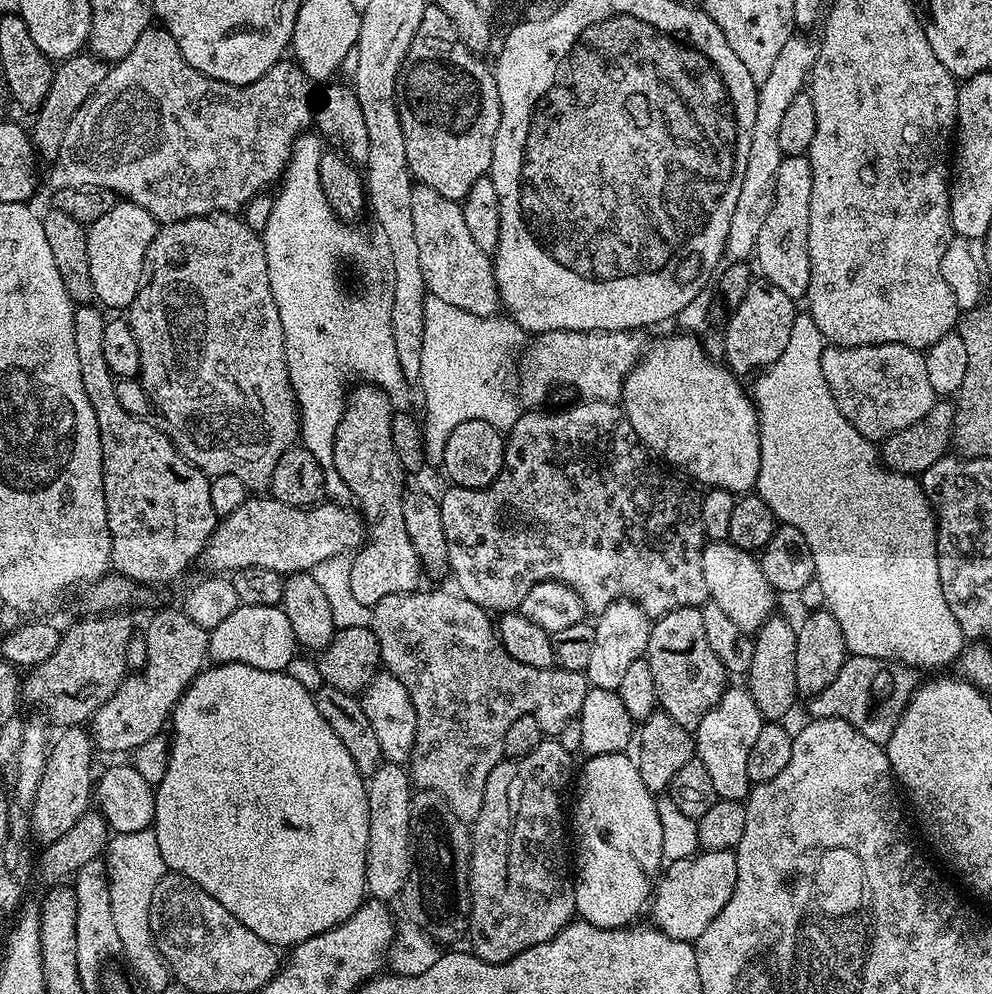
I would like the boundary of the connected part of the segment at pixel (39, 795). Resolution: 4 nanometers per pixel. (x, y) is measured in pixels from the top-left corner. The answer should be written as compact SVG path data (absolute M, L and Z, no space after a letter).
M68 726L60 737L51 741L46 758L46 770L34 794L30 813L30 832L41 840L41 845L54 843L89 811L94 800L94 773L92 774L92 737L83 727Z

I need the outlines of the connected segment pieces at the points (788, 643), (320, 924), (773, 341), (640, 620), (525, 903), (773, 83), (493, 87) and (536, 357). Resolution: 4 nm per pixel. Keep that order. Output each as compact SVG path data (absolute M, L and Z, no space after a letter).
M780 614L769 616L767 622L754 634L754 662L746 677L746 687L754 698L754 706L763 714L765 721L780 722L798 701L794 678L794 654L796 653L796 628Z
M217 664L215 666L205 667L204 671L196 675L194 682L186 689L175 708L172 709L170 732L171 728L169 765L166 766L165 777L154 788L156 798L154 831L158 838L158 850L162 850L162 858L164 859L164 866L167 871L182 874L186 878L190 878L190 882L202 886L202 890L206 890L206 894L210 894L210 898L222 902L222 906L226 906L226 910L230 910L230 914L234 914L234 918L238 918L238 922L242 922L242 926L254 930L254 934L258 934L258 938L262 938L265 942L273 946L281 946L280 944L295 946L306 942L310 938L314 938L318 934L322 934L326 930L330 930L334 926L346 922L346 918L350 918L360 909L360 905L366 899L366 846L368 845L368 835L370 834L368 785L365 777L361 776L359 770L354 766L354 758L350 758L350 753L346 751L346 746L342 746L342 742L338 742L338 734L334 734L334 730L330 730L330 722L326 722L326 718L322 718L322 714L318 714L315 695L308 692L306 686L302 686L302 682L298 682L292 676L288 675L287 671L271 672L270 670L255 669L254 666L244 664Z
M763 278L753 279L752 285L746 290L746 298L731 309L728 325L723 325L725 354L723 359L727 367L737 374L744 372L759 373L773 364L786 350L786 342L790 338L790 330L794 326L794 318L798 314L797 301L791 300L783 290L778 290L774 282Z
M615 600L606 611L595 617L594 646L586 669L589 685L614 692L626 675L626 669L638 662L648 650L650 617L633 600Z
M545 738L540 741L538 746L534 746L534 750L530 750L530 754L525 756L518 756L515 758L505 758L500 761L498 766L494 766L494 770L490 770L490 778L486 778L486 790L482 794L482 810L478 814L476 823L471 825L470 831L472 834L472 857L468 863L468 897L472 899L472 905L470 906L470 914L468 915L468 931L466 933L467 939L472 939L472 945L470 945L471 951L478 958L482 958L486 962L491 964L497 964L498 962L506 962L510 958L514 958L518 954L522 954L526 950L530 950L534 946L538 946L542 942L550 942L558 933L566 927L566 925L572 923L574 917L577 915L576 911L576 881L574 879L573 869L570 867L570 848L564 845L564 832L566 836L566 808L564 812L564 791L569 791L570 781L574 776L574 768L572 772L572 760L574 760L573 753L570 753L560 745L559 739L556 738Z
M793 34L782 46L778 59L771 67L770 76L758 86L756 93L756 113L754 114L754 134L750 142L750 158L746 158L746 174L742 174L742 190L738 193L738 203L730 218L730 234L726 234L725 257L732 262L744 262L755 253L758 233L766 223L766 214L774 206L774 186L778 166L785 155L778 146L778 129L782 118L794 99L794 94L805 91L809 83L812 67L816 61L817 45L807 40L807 35Z
M433 2L429 3L422 14L422 22L418 22L418 34L414 34L414 42L410 42L410 50L396 79L396 105L402 134L406 138L406 162L413 177L419 183L430 186L430 190L438 190L442 198L463 202L470 186L474 186L478 178L489 175L492 167L494 138L500 125L500 99L493 69L489 65L487 68L480 61L483 59L458 39L453 39L452 48L448 48L444 35L448 36L449 32L446 14Z
M554 330L542 332L531 341L530 347L522 356L522 388L532 396L540 396L547 390L548 384L565 384L577 392L581 401L597 400L598 402L617 403L623 397L624 383L628 372L640 359L646 344L639 340L636 332L567 332Z

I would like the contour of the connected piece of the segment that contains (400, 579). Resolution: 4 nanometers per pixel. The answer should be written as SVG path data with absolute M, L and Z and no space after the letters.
M360 382L355 387L347 393L344 416L334 434L334 468L346 482L351 499L360 503L358 511L366 529L364 543L351 557L350 590L358 602L371 606L386 594L417 591L422 569L402 519L406 473L394 450L394 438L390 438L394 405L375 384Z

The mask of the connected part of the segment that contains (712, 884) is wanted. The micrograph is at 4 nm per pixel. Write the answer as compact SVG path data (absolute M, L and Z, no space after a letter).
M700 850L694 856L671 861L663 875L657 879L650 897L651 923L670 934L670 938L694 942L702 930L706 930L706 926L718 918L718 910L730 902L730 894L734 894L734 882L738 882L735 851Z

